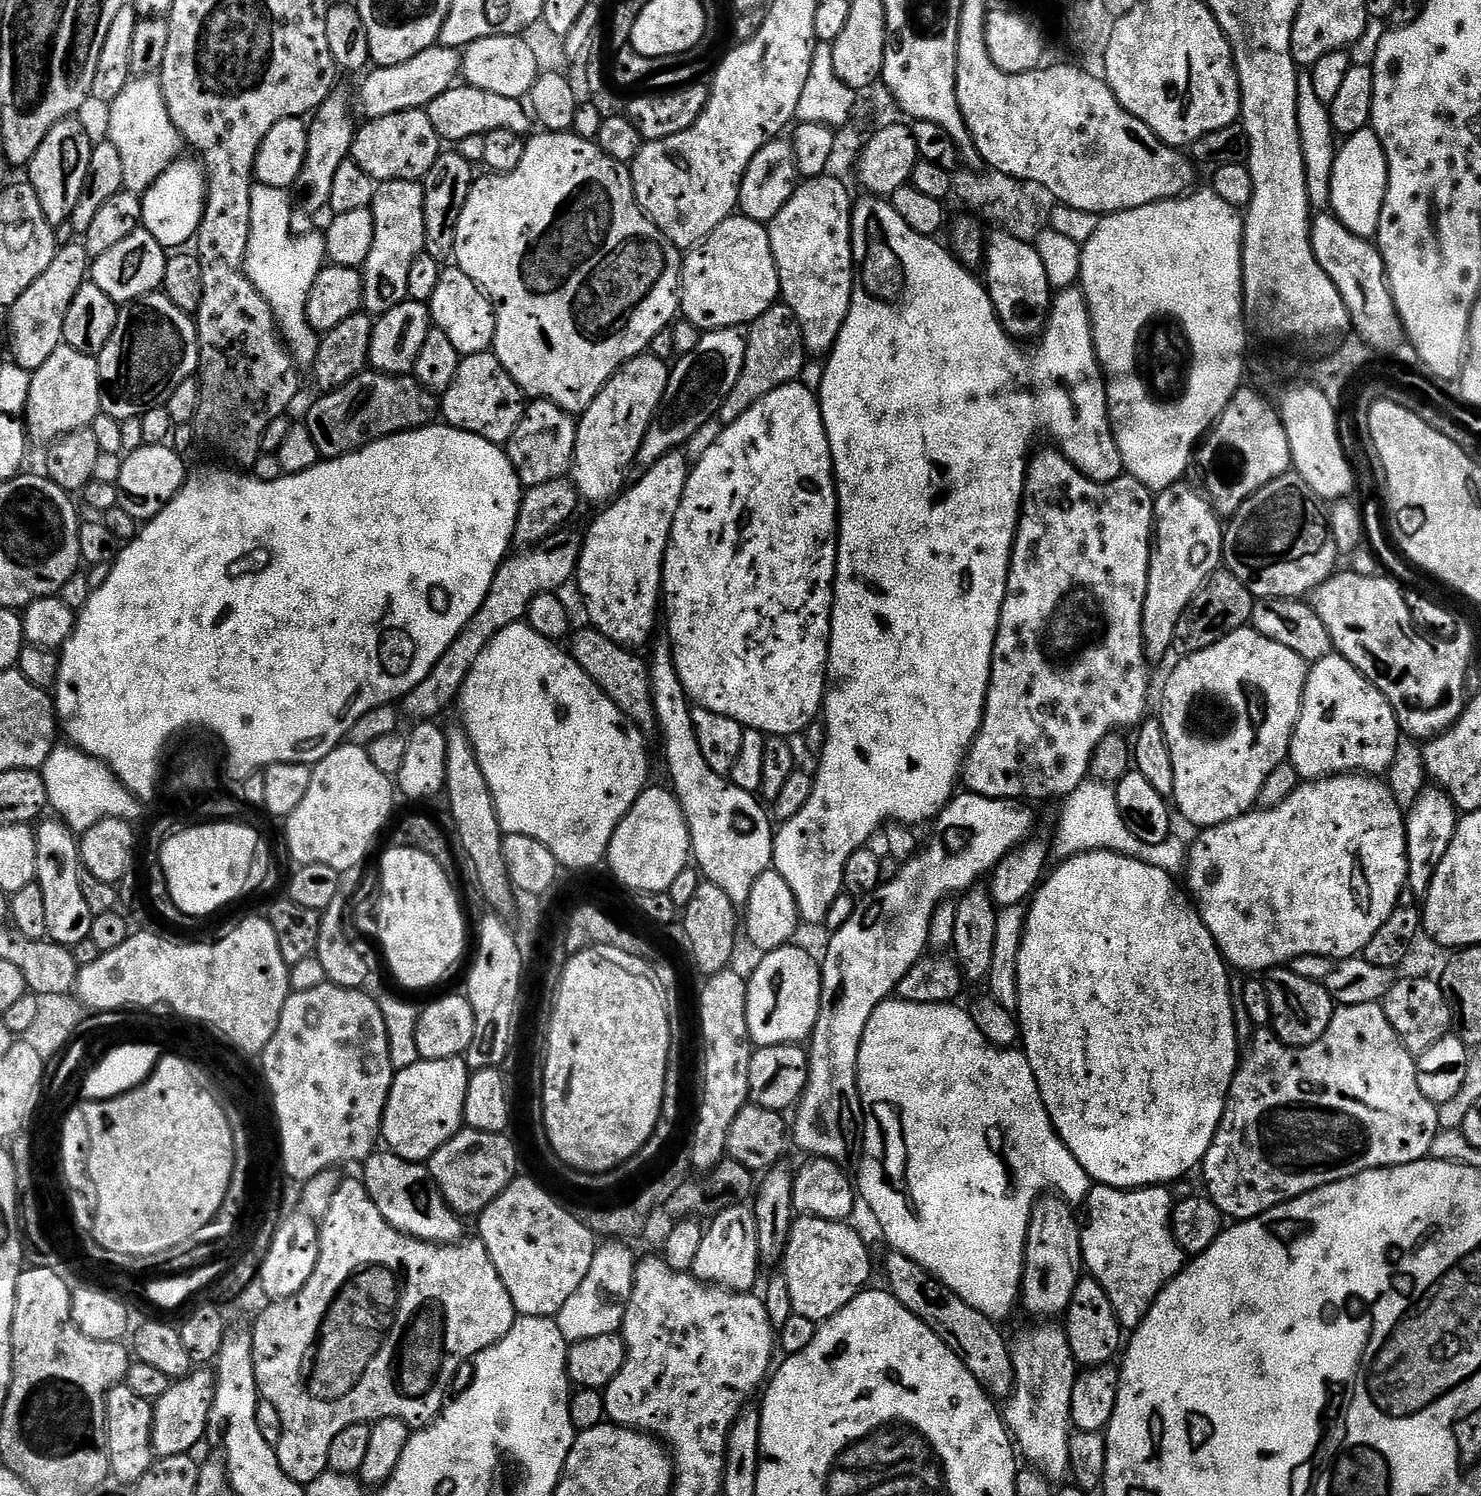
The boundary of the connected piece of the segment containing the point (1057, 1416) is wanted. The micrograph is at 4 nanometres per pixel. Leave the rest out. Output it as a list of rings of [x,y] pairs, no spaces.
[[[1036,1324],[1010,1344],[1016,1371],[1014,1398],[1007,1401],[1006,1423],[1019,1455],[1050,1478],[1069,1471],[1068,1437],[1072,1422],[1070,1398],[1078,1365],[1070,1350],[1067,1331],[1056,1324]]]

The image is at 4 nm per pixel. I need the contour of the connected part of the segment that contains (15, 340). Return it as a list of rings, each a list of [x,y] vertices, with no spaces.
[[[61,243],[54,254],[54,262],[30,282],[26,294],[18,298],[10,309],[12,317],[8,320],[8,328],[12,331],[12,352],[14,363],[22,370],[34,373],[40,369],[42,362],[54,354],[64,343],[64,327],[66,326],[66,310],[70,310],[70,302],[74,302],[74,294],[89,279],[90,257],[83,243]]]

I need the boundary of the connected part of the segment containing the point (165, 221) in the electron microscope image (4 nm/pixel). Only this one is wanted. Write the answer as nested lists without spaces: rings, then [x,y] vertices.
[[[181,162],[173,163],[143,193],[143,231],[148,232],[165,250],[180,250],[195,241],[204,217],[206,203],[206,176],[203,171],[191,172]]]

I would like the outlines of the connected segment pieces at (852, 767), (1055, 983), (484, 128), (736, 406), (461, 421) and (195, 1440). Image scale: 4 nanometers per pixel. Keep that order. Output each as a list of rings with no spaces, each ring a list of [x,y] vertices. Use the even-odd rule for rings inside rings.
[[[872,198],[869,201],[869,204],[865,208],[857,207],[852,213],[852,251],[855,259],[857,261],[864,260],[864,264],[857,263],[855,265],[854,276],[858,283],[852,289],[852,305],[846,314],[846,322],[838,334],[836,344],[827,357],[827,360],[829,359],[828,365],[824,368],[824,377],[820,380],[820,388],[818,387],[820,409],[822,410],[822,418],[824,419],[826,434],[828,435],[830,450],[832,451],[832,471],[836,478],[836,503],[840,506],[840,515],[838,517],[840,545],[838,546],[838,558],[836,559],[836,585],[832,588],[832,633],[830,634],[830,646],[828,647],[828,683],[824,693],[824,707],[822,709],[822,724],[824,720],[824,750],[820,756],[820,766],[814,770],[810,802],[806,802],[806,806],[802,806],[802,810],[798,810],[798,814],[794,814],[794,818],[783,821],[779,825],[772,845],[772,863],[775,871],[780,872],[782,878],[786,878],[786,882],[790,882],[790,890],[794,890],[794,898],[798,902],[800,918],[805,925],[818,924],[820,926],[824,924],[824,919],[834,902],[834,898],[838,898],[844,892],[844,871],[846,870],[846,862],[850,858],[850,854],[854,854],[858,849],[865,847],[869,843],[868,839],[880,827],[883,829],[889,822],[895,822],[905,826],[917,826],[916,824],[924,824],[927,820],[928,823],[935,821],[936,817],[948,807],[949,801],[953,799],[954,793],[957,791],[957,789],[955,790],[956,780],[958,784],[971,746],[975,742],[977,734],[980,732],[980,723],[984,720],[984,703],[988,697],[988,683],[990,682],[990,674],[992,673],[992,655],[994,654],[994,646],[996,645],[996,631],[1000,625],[1000,611],[1004,605],[1006,590],[1008,589],[1008,568],[1012,564],[1012,546],[1016,543],[1016,526],[1020,522],[1024,481],[1028,479],[1028,466],[1030,463],[1030,451],[1028,452],[1028,447],[1032,444],[1032,435],[1035,434],[1036,427],[1052,428],[1052,436],[1057,440],[1055,443],[1059,445],[1064,455],[1071,460],[1072,465],[1084,476],[1089,476],[1091,480],[1096,480],[1099,484],[1108,484],[1110,481],[1118,479],[1124,472],[1122,454],[1118,450],[1116,439],[1112,433],[1112,421],[1108,419],[1108,385],[1103,372],[1100,371],[1100,361],[1096,359],[1096,347],[1092,341],[1092,319],[1088,313],[1088,306],[1084,303],[1083,291],[1079,287],[1073,286],[1063,289],[1055,297],[1052,311],[1048,318],[1048,326],[1045,328],[1042,337],[1044,349],[1037,354],[1036,361],[1032,364],[1031,392],[1028,389],[1028,364],[1024,361],[1023,354],[1016,349],[1018,347],[1017,341],[1009,336],[1002,325],[1000,325],[1000,320],[996,317],[996,307],[992,305],[992,297],[987,287],[981,281],[979,284],[972,277],[975,275],[969,269],[965,268],[945,245],[944,249],[939,244],[939,239],[931,236],[923,236],[914,230],[910,230],[910,226],[906,226],[906,222],[902,222],[898,210],[894,210],[894,206],[887,199]],[[871,216],[873,222],[880,227],[880,233],[877,234],[876,240],[872,240],[868,244],[868,219]]]
[[[1083,852],[1083,854],[1082,854],[1082,855],[1081,855],[1081,856],[1074,856],[1074,857],[1072,857],[1072,859],[1071,859],[1071,860],[1065,860],[1065,861],[1063,861],[1063,863],[1061,863],[1061,864],[1060,864],[1060,865],[1059,865],[1059,867],[1057,867],[1057,868],[1060,868],[1060,869],[1058,869],[1058,870],[1057,870],[1057,872],[1056,872],[1056,873],[1054,873],[1054,872],[1055,872],[1055,871],[1053,871],[1053,872],[1052,872],[1052,873],[1051,873],[1051,875],[1049,875],[1049,876],[1048,876],[1048,877],[1047,877],[1047,879],[1045,879],[1045,880],[1044,880],[1044,881],[1043,881],[1043,883],[1041,883],[1041,885],[1040,885],[1040,887],[1039,887],[1039,889],[1038,889],[1038,891],[1037,891],[1037,892],[1036,892],[1036,893],[1035,893],[1035,896],[1034,896],[1034,897],[1033,897],[1033,898],[1032,898],[1032,899],[1031,899],[1031,902],[1030,902],[1030,905],[1031,905],[1031,904],[1032,904],[1032,909],[1031,909],[1031,908],[1030,908],[1030,907],[1029,907],[1029,908],[1028,908],[1028,909],[1027,909],[1027,912],[1026,912],[1026,923],[1025,923],[1025,925],[1024,925],[1024,941],[1023,941],[1023,942],[1022,942],[1022,946],[1021,946],[1021,947],[1020,947],[1020,954],[1019,954],[1019,956],[1018,956],[1018,998],[1019,998],[1019,999],[1020,999],[1020,1010],[1019,1010],[1019,1013],[1018,1013],[1018,1023],[1019,1023],[1019,1026],[1020,1026],[1020,1030],[1021,1030],[1021,1033],[1022,1033],[1022,1051],[1023,1051],[1023,1053],[1024,1053],[1024,1055],[1025,1055],[1025,1056],[1027,1056],[1027,1058],[1028,1058],[1028,1061],[1029,1061],[1029,1062],[1030,1062],[1030,1066],[1031,1066],[1031,1067],[1032,1067],[1032,1069],[1033,1069],[1033,1070],[1034,1070],[1034,1078],[1035,1078],[1035,1079],[1036,1079],[1036,1081],[1037,1081],[1037,1082],[1038,1082],[1038,1090],[1039,1090],[1039,1091],[1040,1091],[1040,1093],[1041,1093],[1041,1094],[1042,1094],[1042,1102],[1043,1102],[1043,1103],[1044,1103],[1044,1105],[1045,1105],[1045,1106],[1046,1106],[1046,1110],[1047,1110],[1047,1111],[1048,1111],[1048,1113],[1049,1113],[1049,1114],[1050,1114],[1050,1118],[1051,1118],[1051,1119],[1052,1119],[1052,1125],[1053,1125],[1053,1126],[1054,1126],[1054,1127],[1055,1127],[1055,1128],[1056,1128],[1056,1132],[1057,1132],[1057,1134],[1058,1134],[1058,1135],[1059,1135],[1059,1136],[1060,1136],[1060,1141],[1061,1141],[1061,1142],[1062,1142],[1062,1143],[1064,1143],[1064,1144],[1065,1144],[1065,1146],[1067,1146],[1067,1147],[1068,1147],[1068,1149],[1069,1149],[1069,1150],[1070,1150],[1070,1154],[1074,1154],[1074,1158],[1078,1158],[1078,1162],[1079,1162],[1079,1163],[1080,1163],[1080,1165],[1081,1165],[1081,1166],[1082,1166],[1082,1170],[1086,1170],[1086,1174],[1087,1174],[1087,1175],[1088,1175],[1088,1178],[1089,1178],[1089,1181],[1092,1181],[1092,1182],[1095,1182],[1095,1183],[1096,1183],[1096,1184],[1105,1184],[1105,1185],[1106,1185],[1106,1186],[1110,1186],[1110,1187],[1111,1187],[1111,1188],[1122,1188],[1122,1189],[1125,1189],[1125,1190],[1131,1190],[1131,1189],[1133,1189],[1133,1188],[1150,1188],[1150,1187],[1153,1187],[1153,1186],[1168,1186],[1168,1185],[1171,1185],[1171,1183],[1170,1183],[1170,1182],[1171,1182],[1171,1180],[1180,1180],[1180,1179],[1182,1179],[1182,1178],[1183,1178],[1183,1176],[1184,1176],[1184,1175],[1186,1175],[1186,1174],[1187,1174],[1187,1172],[1192,1172],[1192,1171],[1194,1171],[1194,1170],[1195,1170],[1195,1168],[1196,1168],[1196,1171],[1197,1171],[1197,1169],[1199,1169],[1199,1168],[1200,1168],[1200,1167],[1201,1167],[1201,1165],[1203,1165],[1203,1163],[1204,1163],[1204,1156],[1205,1156],[1205,1154],[1206,1154],[1206,1153],[1208,1153],[1208,1151],[1209,1151],[1209,1150],[1210,1150],[1210,1146],[1211,1146],[1211,1145],[1212,1145],[1212,1143],[1213,1143],[1213,1142],[1214,1142],[1214,1134],[1215,1134],[1215,1133],[1216,1133],[1216,1131],[1217,1131],[1217,1130],[1218,1130],[1218,1126],[1219,1126],[1219,1125],[1220,1125],[1220,1123],[1221,1123],[1221,1122],[1222,1122],[1222,1118],[1223,1118],[1223,1117],[1224,1117],[1224,1107],[1226,1107],[1226,1106],[1227,1106],[1227,1105],[1228,1105],[1228,1091],[1229,1091],[1229,1090],[1230,1090],[1230,1086],[1231,1086],[1231,1085],[1232,1085],[1232,1079],[1233,1079],[1233,1078],[1234,1078],[1234,1074],[1235,1074],[1235,1073],[1236,1073],[1236,1070],[1237,1070],[1237,1067],[1238,1067],[1238,1061],[1239,1061],[1239,1060],[1240,1060],[1240,1059],[1241,1059],[1241,1056],[1242,1056],[1242,1051],[1241,1051],[1241,1052],[1240,1052],[1240,1048],[1242,1048],[1242,1044],[1241,1044],[1241,1041],[1239,1041],[1239,1040],[1237,1040],[1237,1038],[1236,1038],[1236,1023],[1235,1023],[1235,1022],[1234,1022],[1234,1006],[1233,1006],[1233,1005],[1232,1005],[1232,1002],[1233,1002],[1233,999],[1234,999],[1234,988],[1233,988],[1233,992],[1232,992],[1232,984],[1231,984],[1231,982],[1230,982],[1230,981],[1228,981],[1228,972],[1229,972],[1229,973],[1230,973],[1230,968],[1229,968],[1229,965],[1228,965],[1228,964],[1227,964],[1227,963],[1226,963],[1226,961],[1225,961],[1225,959],[1224,959],[1224,957],[1223,957],[1223,956],[1221,956],[1221,955],[1220,955],[1220,950],[1219,950],[1219,948],[1217,948],[1217,947],[1216,947],[1216,943],[1215,943],[1215,942],[1214,942],[1214,938],[1213,938],[1213,937],[1212,937],[1212,935],[1211,935],[1211,934],[1210,934],[1210,930],[1209,930],[1209,929],[1208,929],[1208,927],[1207,927],[1207,926],[1206,926],[1206,922],[1205,922],[1205,921],[1204,921],[1204,920],[1203,920],[1203,918],[1201,918],[1201,917],[1200,917],[1200,910],[1199,910],[1199,907],[1197,907],[1197,905],[1196,905],[1196,904],[1195,904],[1195,903],[1193,903],[1193,901],[1192,901],[1192,900],[1191,900],[1191,899],[1190,899],[1190,896],[1189,896],[1189,893],[1188,893],[1188,892],[1187,892],[1187,891],[1185,891],[1185,889],[1184,889],[1184,888],[1183,888],[1183,887],[1181,887],[1181,888],[1182,888],[1182,889],[1180,889],[1180,888],[1179,888],[1179,886],[1178,886],[1178,885],[1176,885],[1176,884],[1175,884],[1175,882],[1174,882],[1174,881],[1172,881],[1172,880],[1175,880],[1175,879],[1174,879],[1174,876],[1173,876],[1173,873],[1171,873],[1171,872],[1167,872],[1167,871],[1166,871],[1166,870],[1162,870],[1162,869],[1161,869],[1161,868],[1159,868],[1159,867],[1158,867],[1158,866],[1150,866],[1150,865],[1149,865],[1149,864],[1147,864],[1147,863],[1146,863],[1146,862],[1142,862],[1142,861],[1141,861],[1141,860],[1136,860],[1136,859],[1134,859],[1134,858],[1133,858],[1133,856],[1123,856],[1123,855],[1122,855],[1122,854],[1118,854],[1118,853],[1117,853],[1117,852]]]
[[[453,86],[434,98],[426,109],[434,130],[441,141],[457,142],[471,135],[485,135],[499,128],[514,130],[514,134],[527,137],[533,131],[534,120],[527,107],[514,98],[502,98],[502,94],[490,94],[486,90],[478,90],[471,86]]]
[[[777,302],[766,310],[757,320],[752,321],[746,332],[748,345],[742,374],[738,374],[738,382],[734,382],[734,390],[724,399],[718,416],[724,422],[731,422],[742,415],[757,400],[770,394],[775,388],[785,382],[796,382],[801,379],[800,371],[804,368],[806,349],[802,330],[798,326],[798,318],[788,305]]]
[[[492,350],[463,357],[458,374],[454,374],[454,382],[450,382],[450,386],[442,393],[443,423],[450,428],[478,434],[478,438],[486,438],[486,442],[501,446],[507,445],[514,430],[518,430],[525,407],[524,393]]]
[[[200,1366],[185,1377],[173,1381],[166,1394],[155,1401],[153,1412],[155,1421],[152,1424],[152,1445],[157,1457],[173,1457],[174,1454],[190,1454],[203,1438],[206,1428],[210,1426],[213,1398],[216,1397],[216,1375],[213,1369]]]

